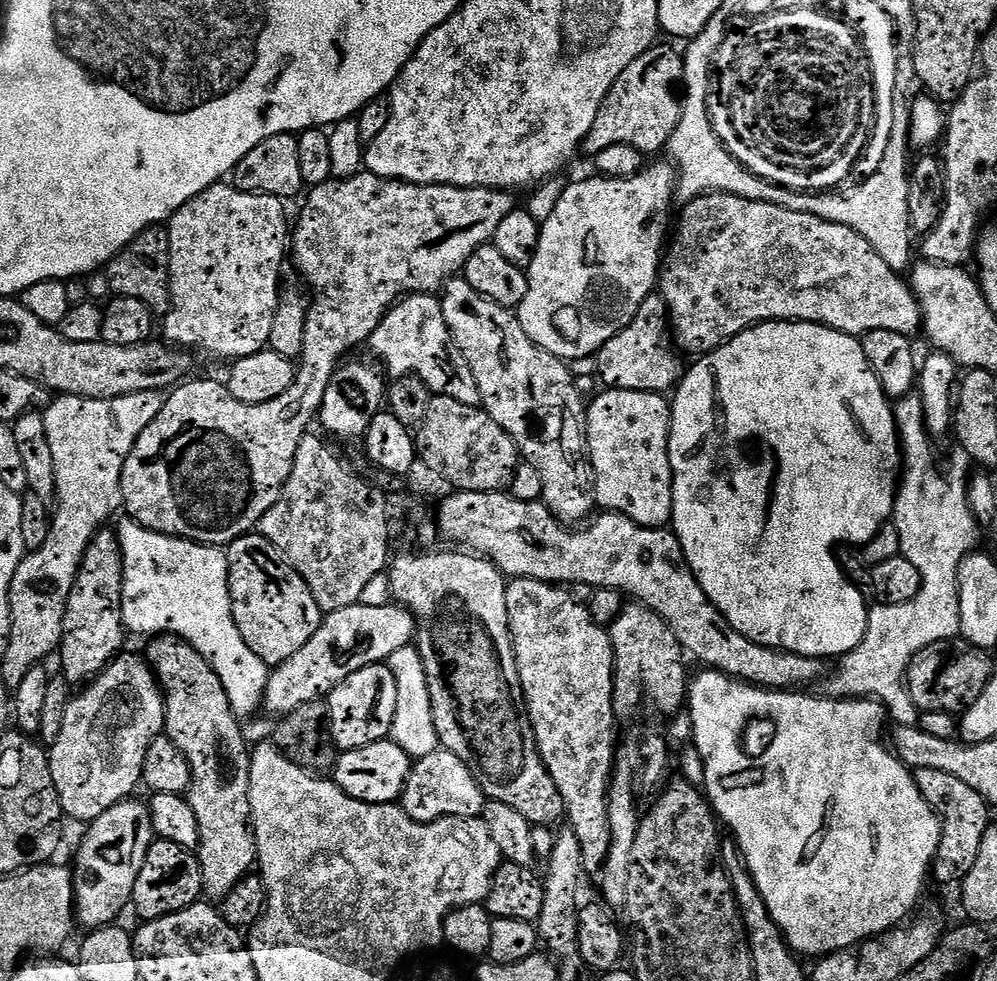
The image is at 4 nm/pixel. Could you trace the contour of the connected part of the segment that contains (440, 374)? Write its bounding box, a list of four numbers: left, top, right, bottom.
[370,292,481,407]

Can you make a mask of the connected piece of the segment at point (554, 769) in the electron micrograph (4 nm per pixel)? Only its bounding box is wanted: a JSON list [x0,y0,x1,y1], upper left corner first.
[506,576,618,877]

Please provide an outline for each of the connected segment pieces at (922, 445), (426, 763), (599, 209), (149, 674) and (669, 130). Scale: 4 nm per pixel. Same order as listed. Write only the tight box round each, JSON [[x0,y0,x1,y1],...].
[[826,392,978,726],[402,750,486,824],[518,163,678,362],[47,654,164,822],[582,47,684,158]]

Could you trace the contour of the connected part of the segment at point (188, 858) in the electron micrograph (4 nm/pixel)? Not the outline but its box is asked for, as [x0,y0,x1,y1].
[131,839,203,921]

